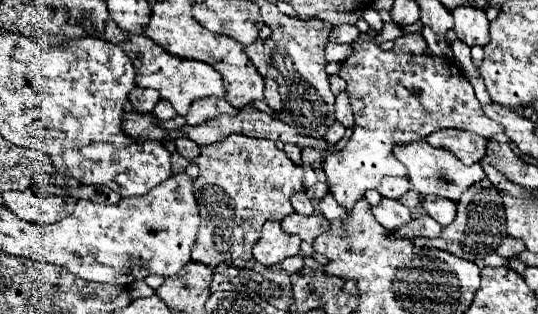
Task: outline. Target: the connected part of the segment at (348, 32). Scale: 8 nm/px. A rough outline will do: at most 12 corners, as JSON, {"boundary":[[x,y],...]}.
{"boundary":[[335,26],[329,42],[349,44],[359,38],[357,26]]}

